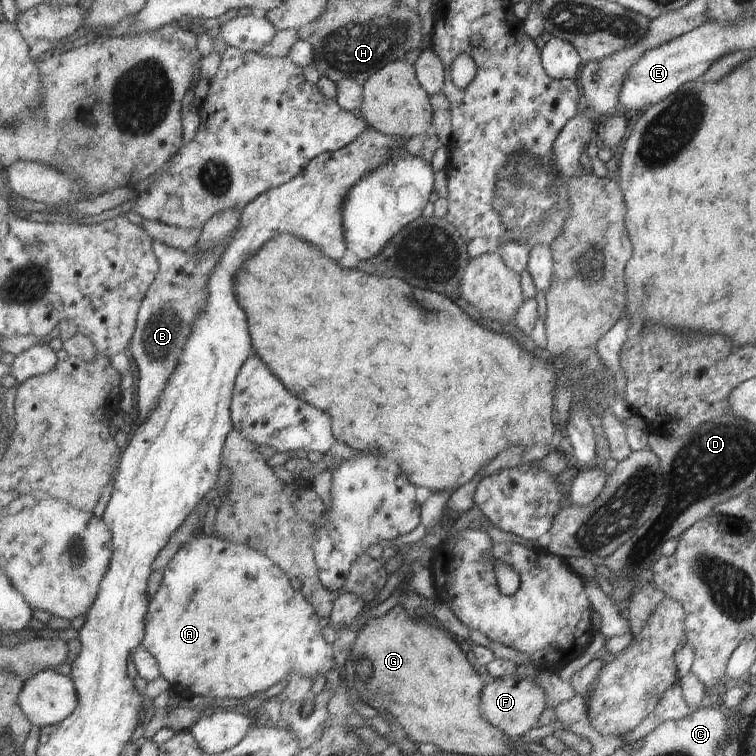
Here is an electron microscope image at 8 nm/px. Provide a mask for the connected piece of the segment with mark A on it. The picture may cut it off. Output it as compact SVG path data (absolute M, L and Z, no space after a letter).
M201 534L190 545L181 547L174 559L166 566L161 586L150 601L146 619L146 635L142 645L157 659L162 675L172 684L174 690L189 690L195 696L198 694L209 698L243 697L244 700L254 705L267 688L281 682L283 678L287 679L290 672L297 671L314 680L317 674L323 672L325 675L331 668L336 667L333 648L323 637L319 617L318 612L304 597L304 594L293 590L291 579L283 572L283 569L265 553L243 543L233 543L218 539L216 536L207 537Z

